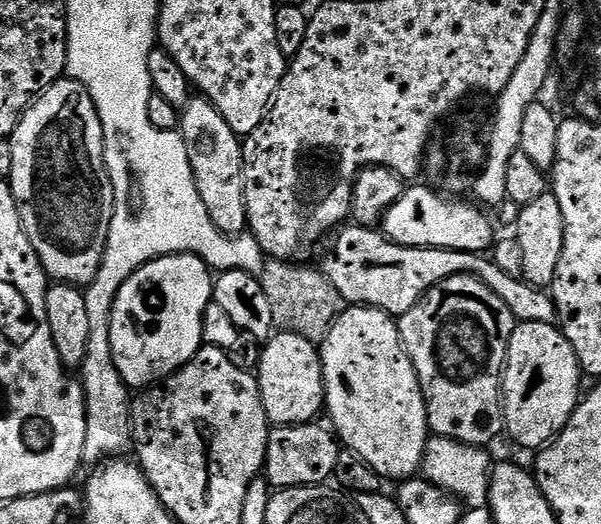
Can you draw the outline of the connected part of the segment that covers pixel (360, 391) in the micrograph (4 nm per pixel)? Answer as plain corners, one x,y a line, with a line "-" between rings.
346,308
324,341
320,342
319,352
321,370
325,376
325,409
340,444
351,451
359,451
359,455
363,455
363,459
375,467
382,479
412,478
416,474
413,472
422,468
431,430
425,396
405,344
401,342
397,321
382,309

